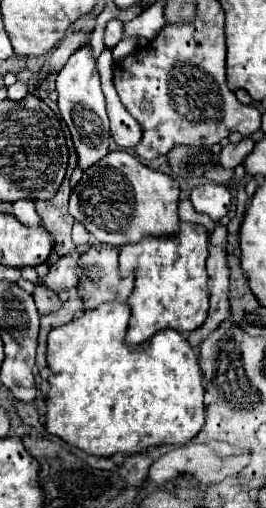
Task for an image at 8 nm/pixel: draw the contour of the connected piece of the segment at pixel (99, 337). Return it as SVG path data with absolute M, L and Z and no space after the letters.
M100 304L96 310L84 312L82 318L74 318L70 324L64 324L62 328L54 328L48 334L48 352L46 352L46 360L48 360L48 368L52 370L52 378L48 378L50 382L50 392L48 392L48 412L46 412L46 430L50 434L60 436L62 440L66 440L68 444L88 452L88 454L96 454L96 456L114 456L116 452L122 454L136 454L136 452L144 452L148 446L160 446L160 444L178 444L184 446L188 444L204 426L204 384L202 384L202 370L200 370L200 360L198 354L194 352L192 344L176 330L160 330L154 334L154 338L136 344L136 346L128 346L126 344L126 328L128 328L128 320L130 320L130 306L128 304Z

